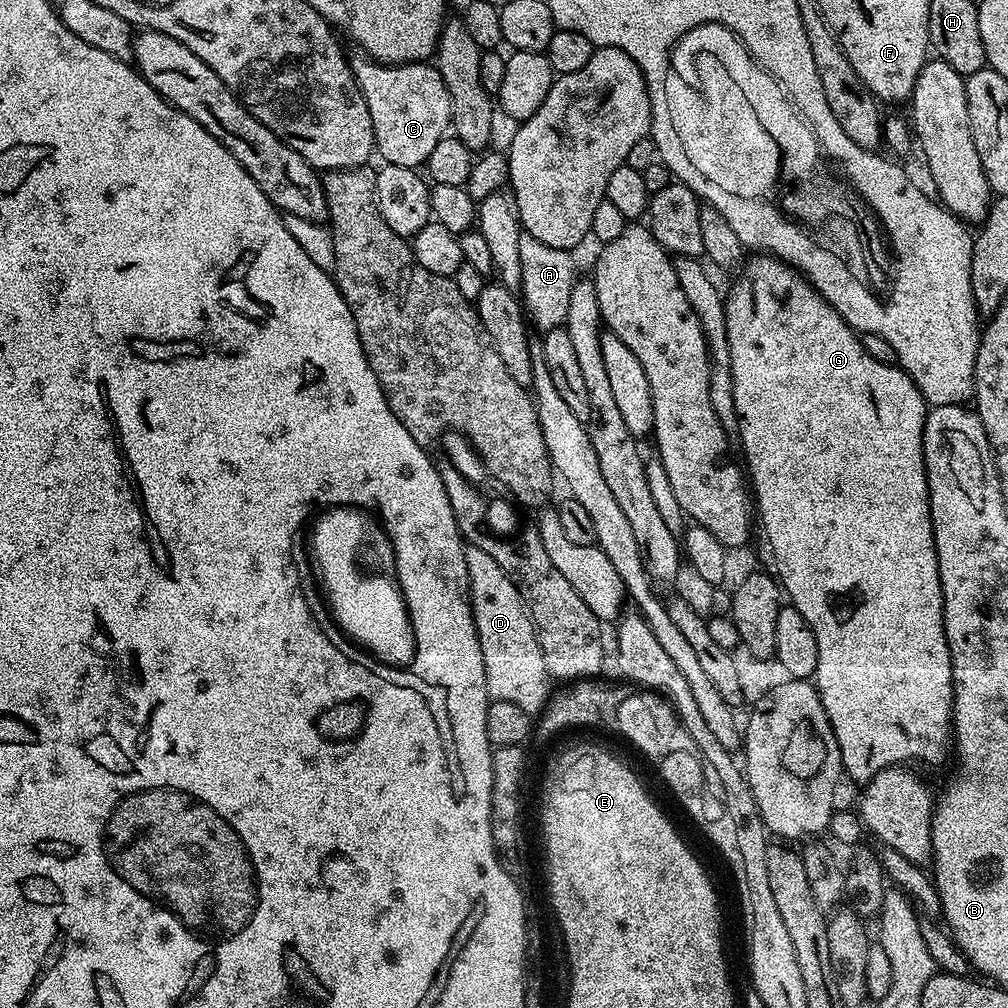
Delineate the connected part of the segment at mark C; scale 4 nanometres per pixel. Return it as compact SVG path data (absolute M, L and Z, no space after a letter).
M371 58L351 61L356 85L366 98L376 139L375 151L384 164L419 169L427 165L434 146L449 135L452 123L450 94L440 72L428 62L419 64L378 64Z

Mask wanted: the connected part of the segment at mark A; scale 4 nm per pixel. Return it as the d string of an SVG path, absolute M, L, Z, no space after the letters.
M521 231L518 254L521 255L522 265L520 296L529 317L535 319L535 324L542 332L561 327L570 304L570 293L578 279L578 267L574 262L573 253L565 248L546 246L529 232Z

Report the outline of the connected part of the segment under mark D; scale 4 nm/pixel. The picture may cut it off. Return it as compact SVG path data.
M468 544L464 553L466 574L470 578L472 617L482 646L488 695L492 700L514 702L514 706L522 706L522 710L539 714L550 699L550 677L528 606L514 582L510 582L506 570L502 570L486 550L478 550L478 546Z

